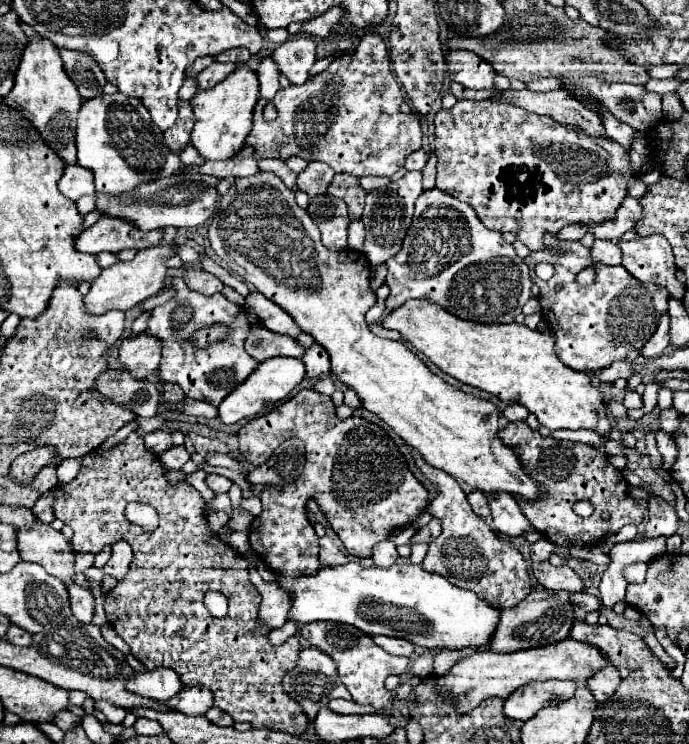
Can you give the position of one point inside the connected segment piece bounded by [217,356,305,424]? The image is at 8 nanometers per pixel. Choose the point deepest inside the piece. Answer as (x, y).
(273, 380)

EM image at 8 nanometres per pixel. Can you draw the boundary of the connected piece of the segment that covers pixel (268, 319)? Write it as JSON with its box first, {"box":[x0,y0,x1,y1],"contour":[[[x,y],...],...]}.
{"box":[247,292,301,338],"contour":[[[251,292],[251,296],[247,298],[247,304],[257,312],[261,326],[265,326],[267,330],[275,334],[287,334],[291,338],[297,338],[301,334],[299,326],[291,320],[291,316],[283,308],[275,306],[271,300],[263,298],[263,294]]]}

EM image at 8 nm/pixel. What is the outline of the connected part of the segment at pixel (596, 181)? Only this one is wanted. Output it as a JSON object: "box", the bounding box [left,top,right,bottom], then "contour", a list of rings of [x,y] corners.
{"box":[435,100,633,250],"contour":[[[459,100],[453,108],[441,108],[435,118],[435,156],[437,156],[437,188],[467,202],[479,216],[479,220],[497,232],[515,232],[517,230],[517,238],[529,248],[529,250],[539,250],[543,244],[543,236],[545,232],[557,234],[563,226],[569,224],[599,224],[599,222],[607,222],[615,216],[615,210],[621,206],[623,198],[627,196],[627,182],[633,178],[631,168],[629,168],[629,152],[619,146],[617,142],[609,140],[609,138],[591,138],[587,136],[583,130],[575,128],[575,126],[563,126],[557,124],[553,118],[549,116],[539,116],[539,114],[531,114],[529,110],[519,110],[517,106],[507,106],[507,104],[499,104],[495,100],[483,100],[483,102],[475,102],[475,100]]]}

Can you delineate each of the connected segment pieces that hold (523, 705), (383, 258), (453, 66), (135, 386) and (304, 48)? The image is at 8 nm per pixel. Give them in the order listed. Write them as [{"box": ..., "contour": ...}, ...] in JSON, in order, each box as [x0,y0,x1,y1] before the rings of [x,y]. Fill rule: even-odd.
[{"box":[505,680,577,722],"contour":[[[545,680],[545,682],[525,684],[505,700],[505,716],[527,722],[541,708],[557,706],[559,702],[565,702],[567,698],[571,698],[571,694],[575,694],[575,690],[577,690],[577,684],[569,680],[565,682]]]},{"box":[363,172,423,266],"contour":[[[407,172],[397,182],[391,182],[385,188],[373,190],[365,198],[365,210],[363,210],[363,224],[365,224],[365,256],[371,266],[385,264],[389,258],[393,258],[403,244],[403,238],[407,234],[407,228],[411,226],[413,216],[413,204],[423,192],[421,184],[421,172]]]},{"box":[445,50,495,88],"contour":[[[447,50],[445,52],[445,64],[451,82],[457,82],[465,88],[493,88],[495,72],[489,66],[489,62],[483,62],[477,54],[471,54],[467,50]]]},{"box":[97,370,159,418],"contour":[[[107,370],[97,382],[97,388],[105,398],[111,398],[115,404],[133,410],[135,416],[151,418],[157,414],[159,408],[157,384],[147,380],[135,380],[127,370],[119,372]]]},{"box":[271,36,315,84],"contour":[[[307,36],[289,38],[273,50],[271,58],[291,84],[303,84],[309,78],[309,68],[315,64],[315,46],[315,40]]]}]

